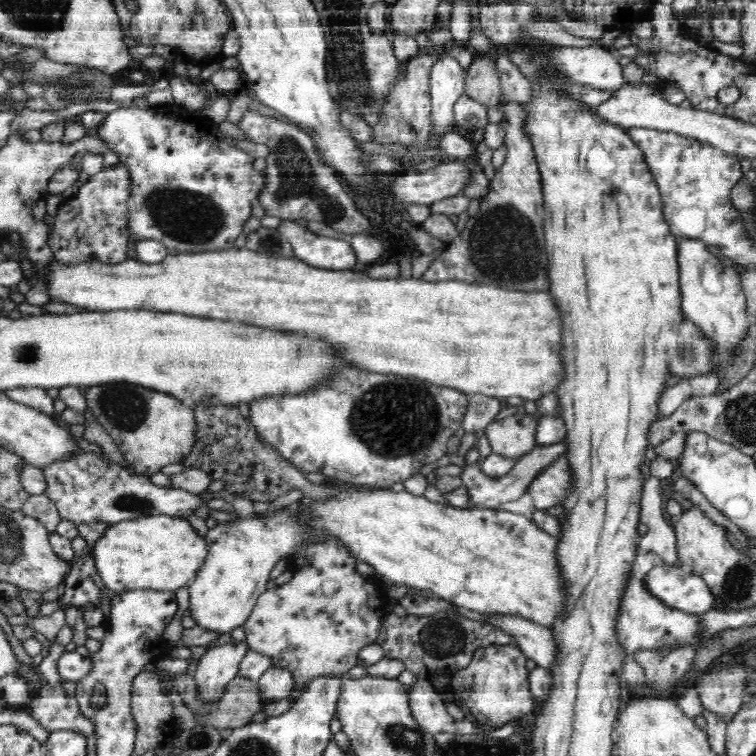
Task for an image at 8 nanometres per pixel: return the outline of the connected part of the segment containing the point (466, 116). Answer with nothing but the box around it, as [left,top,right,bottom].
[454,94,488,137]

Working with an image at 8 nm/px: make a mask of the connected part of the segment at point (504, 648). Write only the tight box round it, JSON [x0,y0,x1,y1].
[448,644,534,728]

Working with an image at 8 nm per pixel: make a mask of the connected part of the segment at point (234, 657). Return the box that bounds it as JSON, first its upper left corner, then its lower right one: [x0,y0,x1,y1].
[192,639,248,700]

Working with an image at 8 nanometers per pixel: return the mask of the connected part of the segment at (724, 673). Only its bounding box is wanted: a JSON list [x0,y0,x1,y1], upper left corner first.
[694,666,747,724]

